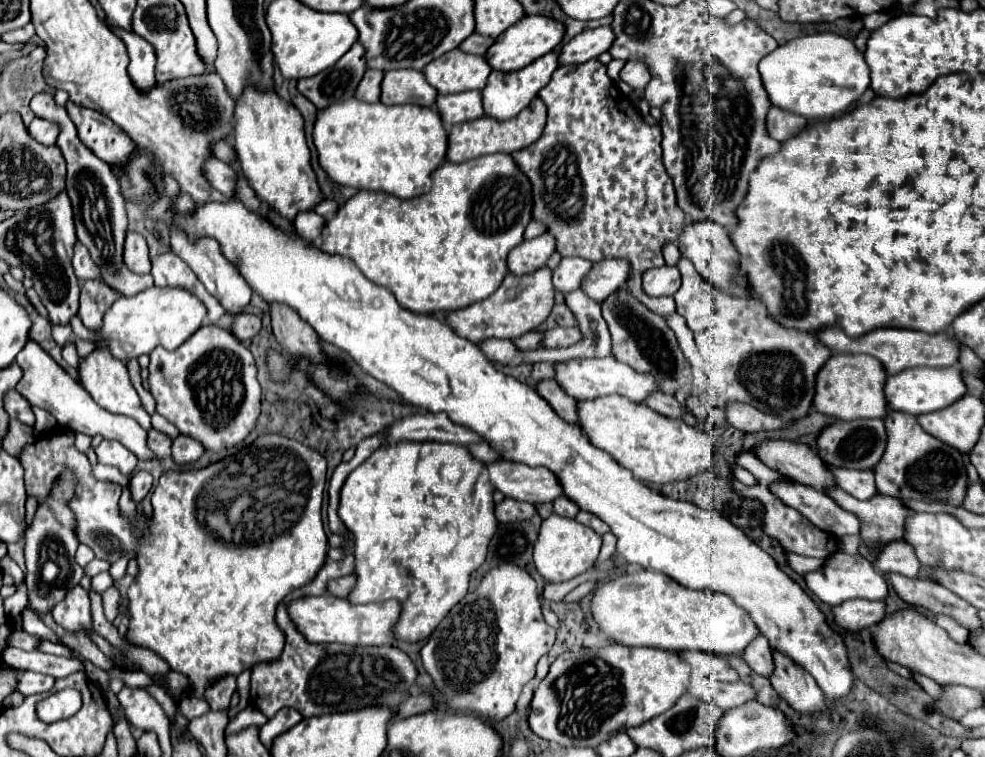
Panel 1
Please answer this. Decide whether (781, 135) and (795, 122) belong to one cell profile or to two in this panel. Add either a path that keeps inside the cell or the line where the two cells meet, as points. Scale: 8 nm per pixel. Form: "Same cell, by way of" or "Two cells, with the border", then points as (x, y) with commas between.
Same cell, by way of (788, 129)

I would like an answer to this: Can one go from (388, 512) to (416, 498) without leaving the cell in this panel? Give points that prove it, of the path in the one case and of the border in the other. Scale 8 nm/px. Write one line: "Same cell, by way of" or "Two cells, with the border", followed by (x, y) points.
Same cell, by way of (386, 510), (389, 503)

